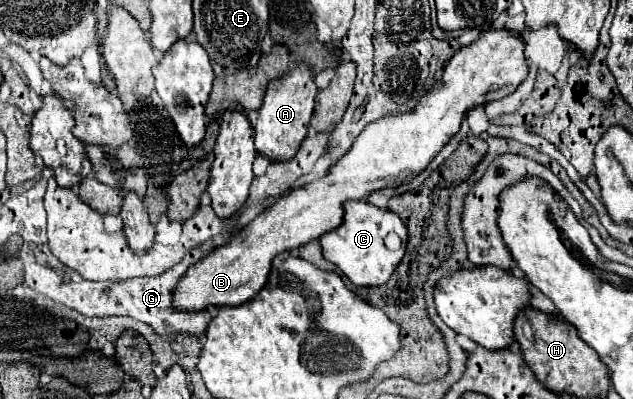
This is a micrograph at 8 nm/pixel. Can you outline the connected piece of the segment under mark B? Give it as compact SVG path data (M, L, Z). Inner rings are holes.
M490 29L482 33L474 43L462 47L452 55L448 65L444 67L442 75L442 85L434 87L428 95L422 97L422 101L416 105L412 113L406 115L392 115L386 119L380 119L378 123L370 123L354 141L352 149L328 171L328 175L314 179L298 189L292 189L284 199L274 203L270 209L260 213L252 223L248 223L238 235L232 237L232 241L224 247L216 247L206 259L202 259L198 265L190 267L186 271L184 279L180 279L176 293L174 293L174 307L176 309L192 309L200 311L208 305L242 305L250 297L254 297L268 279L270 263L272 259L282 253L296 249L312 239L318 239L320 235L328 233L330 229L336 229L342 223L342 203L346 199L364 199L368 193L384 189L384 187L396 187L400 183L408 183L414 175L418 175L432 159L434 155L442 149L442 145L458 131L462 117L470 107L484 105L488 101L502 99L510 95L528 75L528 61L524 55L524 39L510 31L510 29Z

